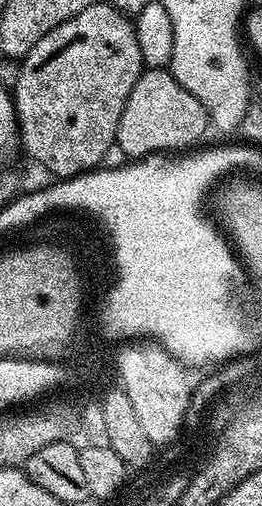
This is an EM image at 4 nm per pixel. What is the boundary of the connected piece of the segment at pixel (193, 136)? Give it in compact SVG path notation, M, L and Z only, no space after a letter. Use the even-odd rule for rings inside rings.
M144 69L142 76L133 84L129 100L121 112L119 127L115 133L117 150L131 160L149 158L160 152L183 152L194 147L195 142L209 130L207 110L190 94L173 75L170 69Z

